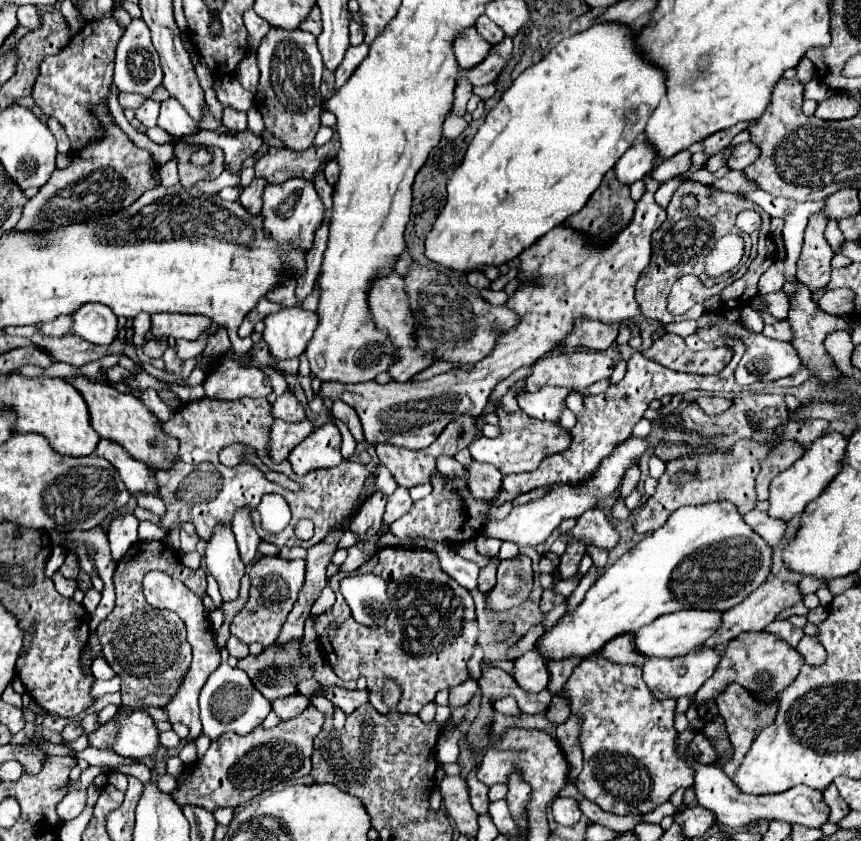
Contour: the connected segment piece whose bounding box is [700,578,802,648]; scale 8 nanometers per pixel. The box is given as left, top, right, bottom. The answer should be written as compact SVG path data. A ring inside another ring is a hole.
M766 580L766 584L760 584L746 600L742 600L742 604L736 604L734 608L726 610L722 614L722 624L720 628L700 646L700 648L718 648L724 646L726 642L734 640L736 636L740 636L742 632L760 632L764 630L786 606L792 606L796 602L802 602L802 596L798 592L798 586L788 584L788 582L780 582L780 580Z

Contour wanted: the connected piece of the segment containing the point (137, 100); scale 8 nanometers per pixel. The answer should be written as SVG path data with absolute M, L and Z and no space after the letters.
M120 92L120 106L122 106L122 110L126 110L126 108L130 108L130 110L136 110L136 108L140 108L142 106L142 96L138 96L138 94L126 94L126 92Z

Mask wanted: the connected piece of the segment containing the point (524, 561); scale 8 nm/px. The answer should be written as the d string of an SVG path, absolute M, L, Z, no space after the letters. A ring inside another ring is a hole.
M526 556L502 560L498 566L498 582L494 592L486 596L490 608L500 614L506 608L520 606L532 590L532 562Z

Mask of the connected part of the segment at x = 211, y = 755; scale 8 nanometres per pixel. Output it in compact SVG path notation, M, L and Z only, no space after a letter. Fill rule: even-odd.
M310 704L310 708L306 708L306 712L302 712L302 716L296 716L294 720L280 722L278 726L268 728L268 730L258 726L246 736L240 736L240 734L234 734L234 732L224 732L222 736L218 736L218 740L212 740L212 744L206 750L206 754L202 756L202 760L198 760L190 766L190 782L178 784L172 792L172 798L180 806L192 804L192 806L200 806L208 812L214 812L214 810L224 808L224 806L240 806L240 804L252 800L254 796L262 794L264 790L272 788L274 784L294 780L294 778L302 778L302 776L310 774L310 758L312 758L312 752L314 752L314 736L318 736L322 726L324 726L324 714L318 712Z

